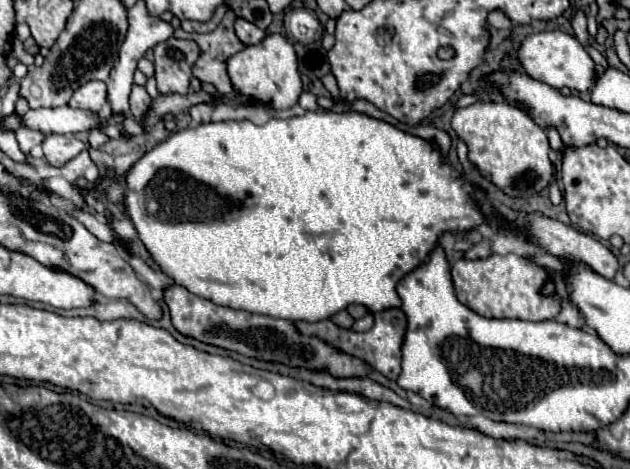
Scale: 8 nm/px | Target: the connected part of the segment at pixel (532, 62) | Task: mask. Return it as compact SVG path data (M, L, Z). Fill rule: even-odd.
M559 30L529 36L523 42L523 46L519 48L519 56L521 56L521 64L523 64L525 72L531 78L545 82L545 84L551 84L557 90L569 88L569 90L577 90L577 92L587 92L597 76L595 62L589 56L589 52L583 48L583 44L575 36L569 36Z

